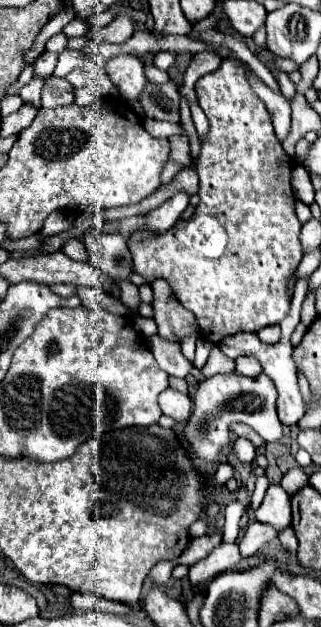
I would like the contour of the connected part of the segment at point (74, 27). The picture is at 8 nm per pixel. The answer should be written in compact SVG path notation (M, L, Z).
M75 17L73 21L69 21L69 23L63 27L63 33L65 33L67 37L81 37L81 35L87 35L91 29L93 29L93 27L91 27L91 23L89 23L87 19Z

